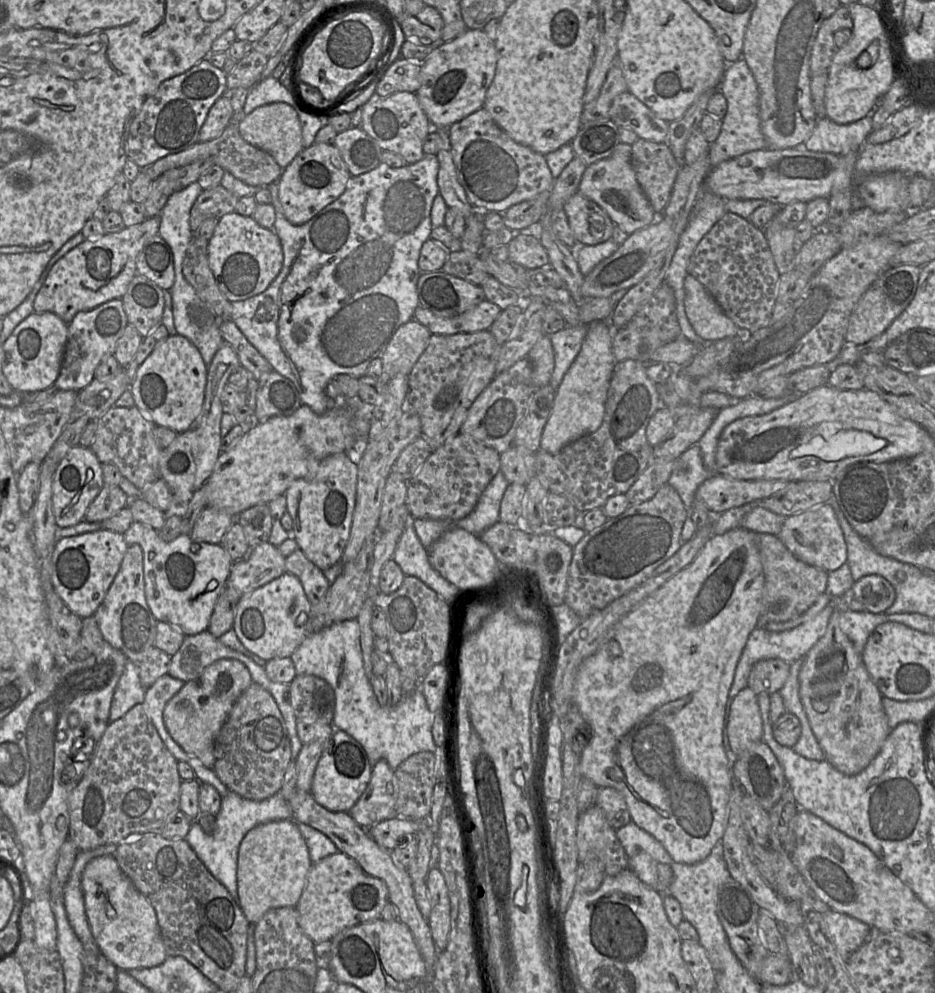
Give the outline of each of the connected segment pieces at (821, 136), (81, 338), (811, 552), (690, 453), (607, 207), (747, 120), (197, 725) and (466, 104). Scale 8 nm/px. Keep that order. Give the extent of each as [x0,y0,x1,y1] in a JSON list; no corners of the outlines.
[[803,115,872,156],[54,299,128,391],[777,503,847,573],[668,444,713,516],[578,142,657,234],[709,57,768,168],[163,659,252,769],[416,29,497,128]]

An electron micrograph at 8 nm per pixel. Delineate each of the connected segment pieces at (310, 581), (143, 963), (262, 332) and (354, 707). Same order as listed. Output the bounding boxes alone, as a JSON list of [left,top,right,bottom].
[[285,548,330,614],[81,855,167,970],[230,155,439,415],[290,619,435,770]]

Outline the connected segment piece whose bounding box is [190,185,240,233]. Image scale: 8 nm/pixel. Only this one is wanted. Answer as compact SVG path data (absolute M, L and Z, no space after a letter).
M221 185L203 190L190 211L191 231L196 233L207 219L220 219L226 214L235 212L239 199Z

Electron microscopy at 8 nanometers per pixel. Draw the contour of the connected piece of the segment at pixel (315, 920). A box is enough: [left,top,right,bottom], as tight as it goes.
[295,852,387,943]

